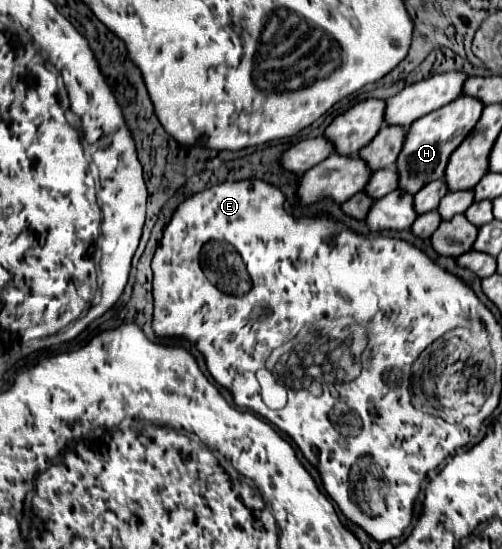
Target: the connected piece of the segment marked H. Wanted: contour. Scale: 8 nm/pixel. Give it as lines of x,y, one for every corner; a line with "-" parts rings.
461,96
451,104
445,104
443,108
419,118
413,122
407,130
405,146
399,154
397,160
397,170
399,170
399,188
407,190
409,194
417,194
427,182
439,180
445,176
445,166
449,162
449,156
455,152
455,148
473,132
477,126
481,112
483,112
483,102
471,96

